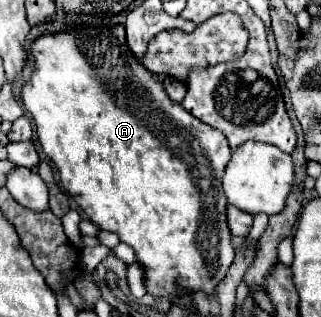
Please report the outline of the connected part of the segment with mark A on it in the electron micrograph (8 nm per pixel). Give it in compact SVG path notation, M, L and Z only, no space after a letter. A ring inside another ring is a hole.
M124 26L102 28L102 30L100 28L68 30L68 32L60 32L60 34L48 34L48 36L38 38L32 44L32 54L34 54L36 68L30 76L30 82L22 90L22 100L24 100L26 110L34 118L42 150L60 170L62 188L76 200L76 204L86 212L86 216L90 218L92 224L96 224L100 230L116 232L120 236L120 242L134 248L136 262L144 268L144 286L154 298L176 300L182 292L204 292L208 296L214 296L216 286L228 274L228 268L234 262L234 254L236 254L236 250L232 246L232 234L228 228L228 220L226 220L228 200L224 196L224 190L220 188L224 168L228 166L228 160L232 158L232 150L228 146L228 140L220 134L220 130L196 120L180 104L174 106L170 102L168 94L164 92L164 86L128 50Z

